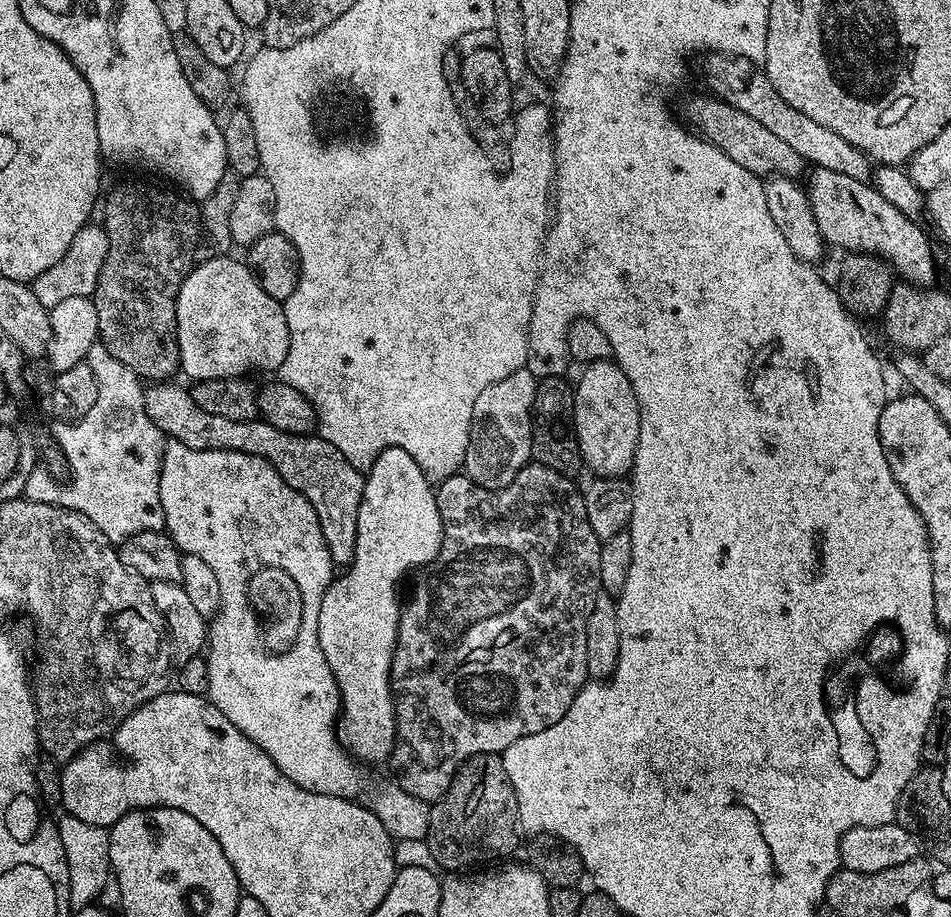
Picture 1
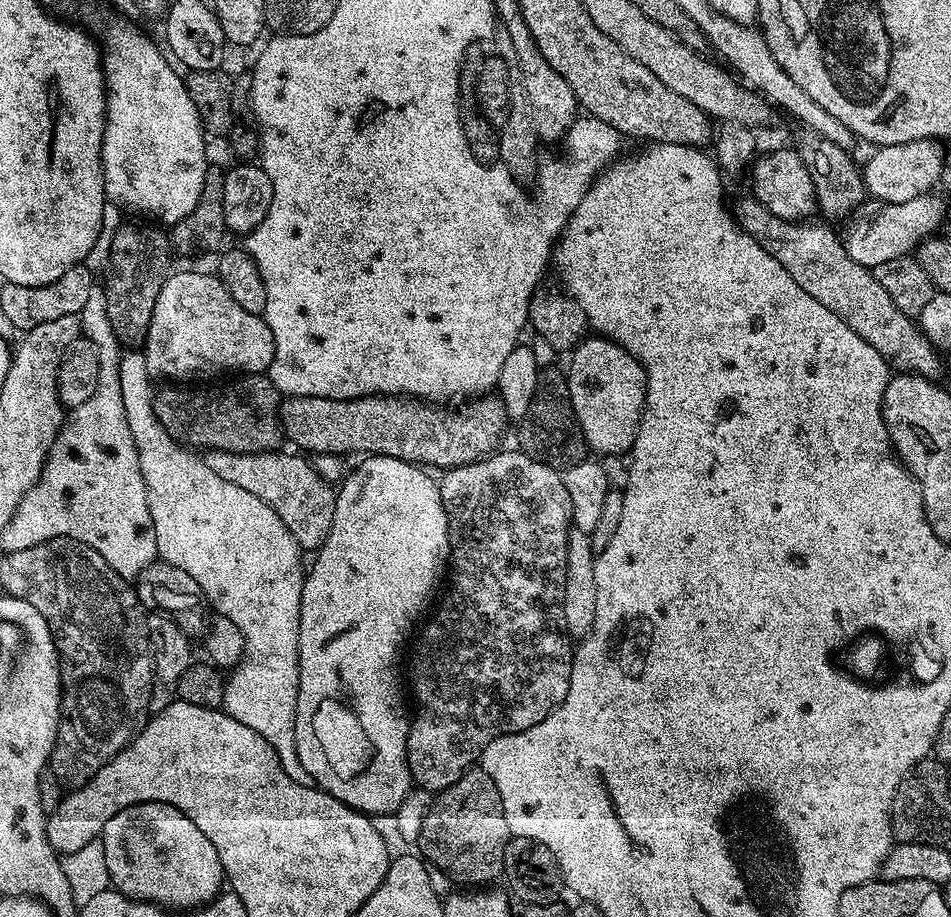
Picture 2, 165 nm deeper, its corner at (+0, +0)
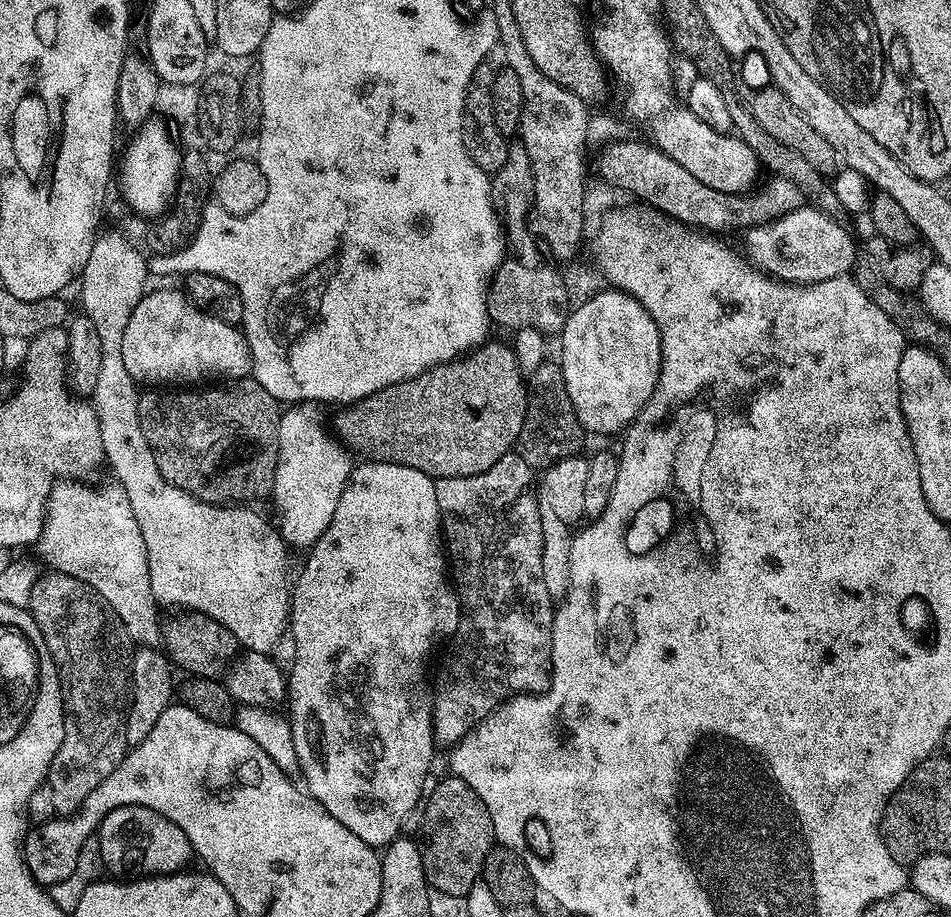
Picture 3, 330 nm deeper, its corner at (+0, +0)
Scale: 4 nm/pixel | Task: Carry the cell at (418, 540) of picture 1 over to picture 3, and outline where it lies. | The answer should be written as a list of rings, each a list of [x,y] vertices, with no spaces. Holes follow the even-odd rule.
[[[360,462],[360,464],[359,464],[359,463],[357,463],[357,464],[356,464],[356,465],[355,465],[355,467],[353,467],[353,470],[352,470],[352,475],[351,475],[351,476],[349,476],[349,478],[348,478],[348,485],[346,485],[346,487],[344,487],[344,489],[343,489],[343,490],[342,490],[342,498],[338,498],[338,506],[337,506],[337,507],[336,507],[336,509],[335,509],[335,510],[334,510],[334,518],[333,518],[333,519],[332,519],[332,521],[331,521],[331,522],[330,522],[330,526],[326,526],[326,530],[325,530],[325,531],[324,531],[324,533],[323,533],[323,534],[321,534],[321,535],[320,535],[320,537],[318,537],[318,539],[317,539],[317,540],[316,540],[316,543],[315,543],[315,544],[313,544],[313,545],[311,545],[311,548],[310,548],[310,551],[309,551],[309,552],[312,552],[312,553],[310,553],[310,554],[309,554],[309,556],[308,556],[308,561],[306,561],[306,562],[305,562],[305,564],[304,564],[304,569],[302,569],[302,570],[301,570],[301,572],[300,572],[300,577],[298,577],[298,578],[297,578],[297,580],[296,580],[296,577],[295,577],[295,580],[294,580],[294,583],[293,583],[293,584],[292,584],[292,585],[291,585],[291,588],[290,588],[290,640],[291,640],[291,636],[292,636],[292,640],[293,640],[293,642],[294,642],[294,643],[296,643],[296,657],[294,657],[294,658],[293,658],[293,660],[292,660],[292,673],[291,673],[291,672],[290,672],[290,671],[289,671],[289,672],[288,672],[288,673],[287,673],[287,676],[286,676],[286,705],[287,705],[287,704],[288,704],[288,712],[289,712],[289,713],[288,713],[288,712],[287,712],[287,715],[288,715],[288,716],[289,716],[289,717],[290,717],[290,723],[291,723],[291,726],[292,726],[292,737],[293,737],[293,738],[294,738],[294,750],[295,750],[295,751],[296,751],[296,753],[297,753],[297,754],[298,754],[298,762],[299,762],[299,763],[300,763],[300,775],[301,775],[301,777],[302,777],[302,780],[303,780],[303,783],[304,783],[304,784],[305,784],[305,785],[306,785],[306,788],[307,788],[307,791],[308,791],[308,792],[309,792],[309,793],[310,793],[310,794],[311,794],[311,796],[312,796],[312,797],[313,797],[313,798],[314,798],[314,799],[316,799],[316,800],[317,800],[317,802],[319,802],[319,804],[321,804],[321,805],[322,805],[322,806],[326,806],[326,810],[330,810],[330,814],[334,814],[334,818],[338,818],[338,822],[342,822],[342,826],[346,826],[346,830],[350,830],[350,831],[352,831],[352,832],[353,832],[353,834],[358,834],[358,838],[362,838],[362,842],[366,842],[366,843],[367,843],[367,844],[370,844],[370,845],[373,845],[373,846],[387,846],[387,845],[389,845],[389,844],[391,844],[391,843],[392,843],[392,841],[393,841],[393,840],[395,840],[395,839],[397,839],[397,837],[399,837],[399,836],[400,836],[400,835],[401,835],[401,832],[400,832],[400,827],[402,827],[402,826],[403,826],[403,824],[404,824],[404,819],[406,819],[406,818],[407,818],[407,816],[408,816],[408,815],[410,815],[410,814],[411,814],[411,812],[412,812],[412,811],[414,811],[414,810],[415,810],[415,808],[416,808],[416,811],[417,811],[417,808],[418,808],[418,805],[419,805],[419,804],[420,804],[420,803],[421,803],[421,800],[422,800],[422,793],[423,793],[423,792],[424,792],[424,791],[425,791],[425,788],[424,788],[424,775],[426,775],[426,774],[427,774],[427,772],[428,772],[428,767],[430,767],[430,766],[431,766],[431,764],[432,764],[432,748],[433,748],[433,749],[434,749],[434,741],[433,741],[433,739],[432,739],[432,702],[431,702],[431,699],[430,699],[430,688],[429,688],[429,685],[427,685],[427,686],[426,686],[426,685],[424,685],[424,663],[426,663],[426,662],[427,662],[427,660],[428,660],[428,651],[430,651],[430,650],[431,650],[431,648],[432,648],[432,643],[434,643],[434,642],[435,642],[435,640],[436,640],[436,636],[440,636],[440,635],[442,635],[442,634],[443,634],[443,632],[445,632],[445,634],[451,634],[451,633],[453,633],[453,632],[455,632],[455,630],[456,630],[456,627],[457,627],[457,626],[458,626],[458,622],[459,622],[459,621],[460,621],[460,613],[461,613],[461,611],[462,611],[462,609],[461,609],[461,607],[460,607],[460,597],[459,597],[459,595],[457,595],[457,593],[456,593],[456,592],[455,592],[455,591],[454,591],[454,588],[453,588],[453,585],[452,585],[452,584],[451,584],[451,583],[450,583],[450,576],[449,576],[449,573],[448,573],[448,572],[447,572],[447,571],[446,571],[446,552],[445,552],[445,549],[444,549],[444,548],[443,548],[443,547],[442,547],[442,525],[441,525],[441,522],[440,522],[440,507],[439,507],[439,506],[438,506],[438,502],[437,502],[437,501],[436,501],[436,480],[435,480],[435,479],[433,479],[433,477],[431,477],[431,476],[427,476],[427,475],[426,475],[426,474],[422,474],[422,473],[421,473],[421,472],[419,472],[419,471],[418,471],[418,470],[414,470],[414,469],[413,469],[413,468],[411,468],[411,467],[410,467],[410,466],[398,466],[398,465],[397,465],[397,464],[378,464],[378,463],[375,463],[375,462]]]

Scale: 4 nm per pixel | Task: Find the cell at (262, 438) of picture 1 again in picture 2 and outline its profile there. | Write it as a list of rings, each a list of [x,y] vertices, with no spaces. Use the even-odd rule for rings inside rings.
[[[211,450],[203,453],[203,460],[218,478],[222,478],[225,484],[237,484],[242,486],[242,490],[250,490],[258,498],[262,498],[265,506],[272,509],[276,517],[282,518],[282,522],[294,534],[294,538],[299,542],[301,549],[318,550],[326,542],[330,534],[330,528],[334,522],[334,506],[336,505],[336,492],[333,485],[317,474],[315,467],[308,464],[303,455],[292,452],[280,452],[273,450],[270,452],[247,452],[238,454],[237,452],[214,452]]]

